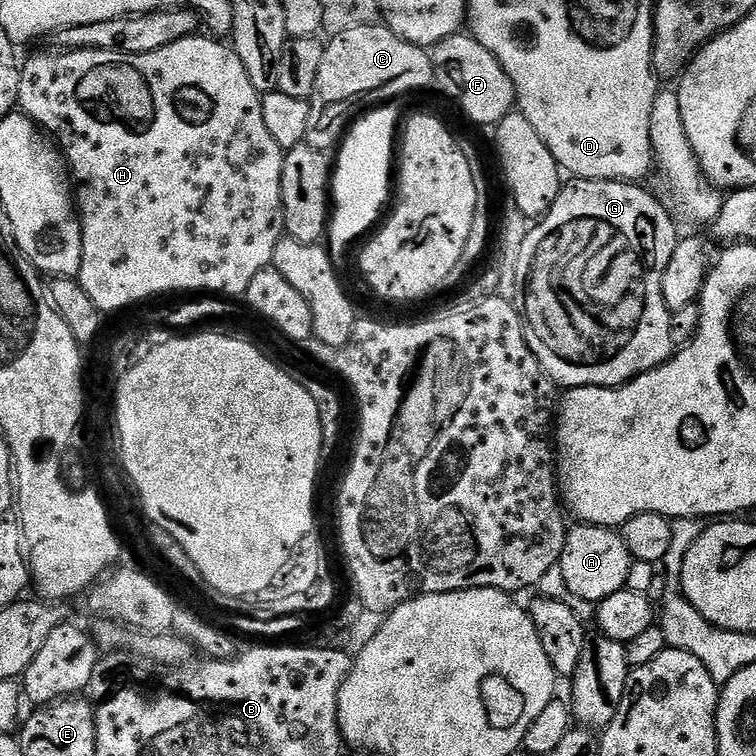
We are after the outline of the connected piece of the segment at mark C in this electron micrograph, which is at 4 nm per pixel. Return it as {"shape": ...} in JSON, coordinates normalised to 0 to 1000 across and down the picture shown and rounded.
{"shape":[[[507,30],[452,40],[452,45],[438,49],[429,60],[421,108],[415,108],[415,124],[407,134],[410,157],[405,160],[402,189],[422,201],[443,197],[478,151],[515,136],[524,130],[519,127],[534,127],[549,116],[570,118],[575,103],[570,73],[537,56]]]}

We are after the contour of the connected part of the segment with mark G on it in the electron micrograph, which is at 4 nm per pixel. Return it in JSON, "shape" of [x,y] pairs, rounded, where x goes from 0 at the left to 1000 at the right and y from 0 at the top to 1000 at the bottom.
{"shape":[[[758,237],[755,241],[747,242],[741,250],[738,262],[728,272],[728,278],[713,292],[710,299],[700,300],[698,313],[690,321],[689,336],[685,340],[684,349],[684,389],[688,396],[681,398],[684,413],[690,415],[690,427],[693,431],[693,446],[701,458],[701,463],[706,463],[706,474],[712,474],[712,479],[717,484],[721,495],[729,500],[733,507],[742,515],[750,516],[754,513],[817,513],[823,508],[831,508],[839,500],[844,500],[849,495],[854,495],[860,489],[865,489],[870,484],[876,484],[892,468],[892,456],[886,447],[886,426],[889,425],[889,411],[881,405],[881,394],[876,394],[876,368],[881,362],[881,352],[886,352],[886,341],[892,336],[897,321],[897,298],[889,291],[889,284],[881,279],[877,269],[872,263],[868,265],[860,255],[841,241],[827,241],[824,238],[765,238]]]}

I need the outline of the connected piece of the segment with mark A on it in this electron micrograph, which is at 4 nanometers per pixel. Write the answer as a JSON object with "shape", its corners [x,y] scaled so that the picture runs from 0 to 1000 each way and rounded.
{"shape":[[[767,690],[761,696],[753,697],[751,709],[746,713],[746,726],[741,734],[738,749],[743,754],[743,765],[749,765],[749,775],[754,780],[754,786],[759,786],[765,791],[784,796],[807,791],[807,786],[819,783],[821,778],[829,774],[833,749],[837,742],[836,735],[831,730],[831,724],[825,720],[825,710],[819,702],[795,698],[792,693]]]}

